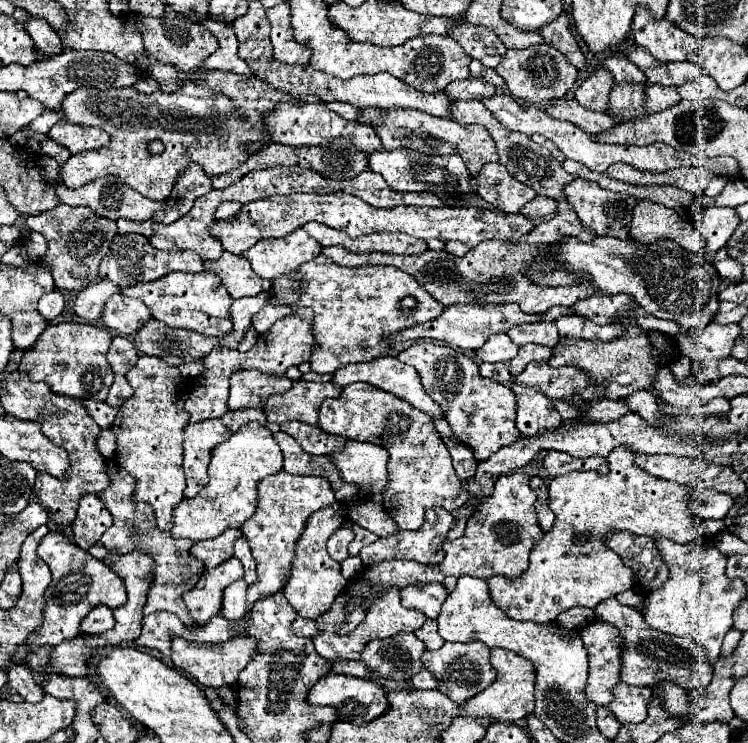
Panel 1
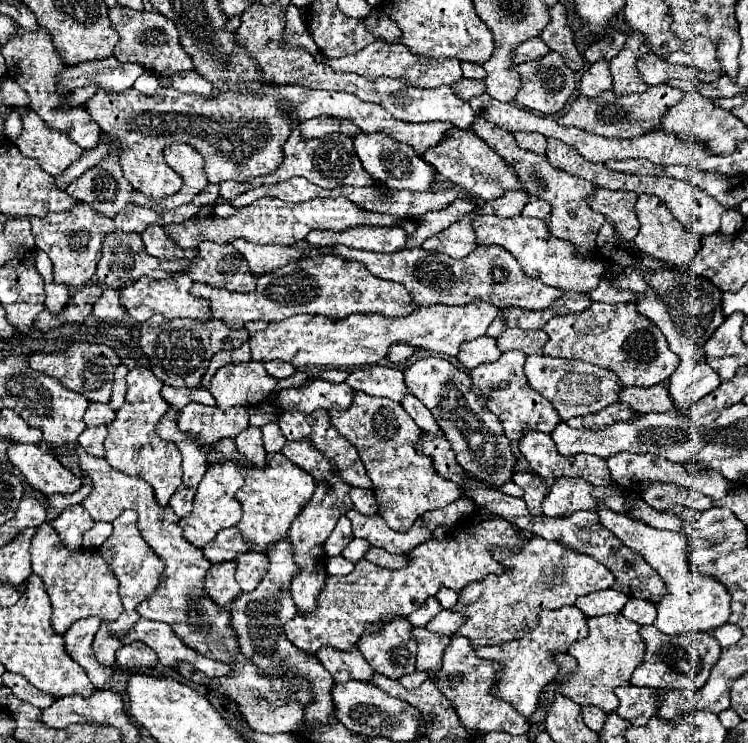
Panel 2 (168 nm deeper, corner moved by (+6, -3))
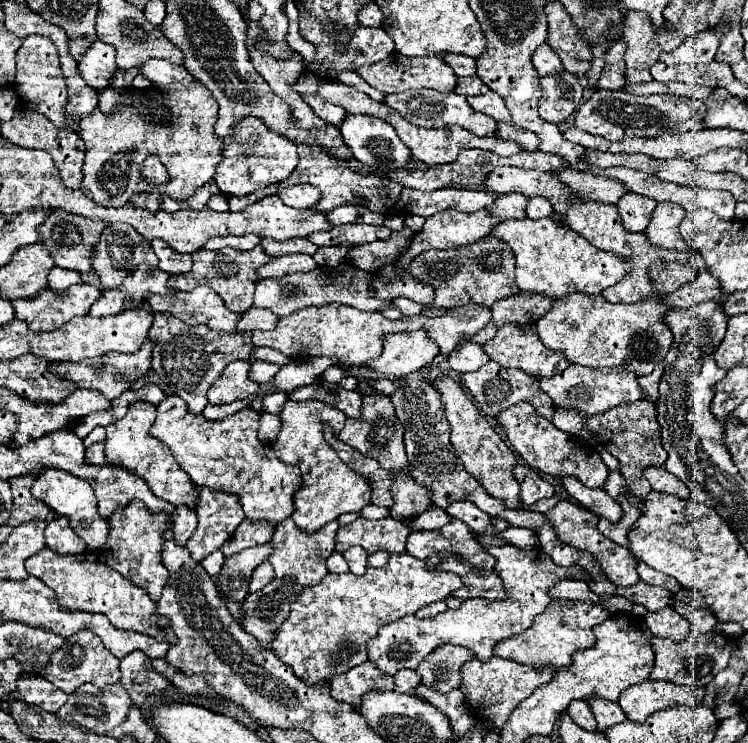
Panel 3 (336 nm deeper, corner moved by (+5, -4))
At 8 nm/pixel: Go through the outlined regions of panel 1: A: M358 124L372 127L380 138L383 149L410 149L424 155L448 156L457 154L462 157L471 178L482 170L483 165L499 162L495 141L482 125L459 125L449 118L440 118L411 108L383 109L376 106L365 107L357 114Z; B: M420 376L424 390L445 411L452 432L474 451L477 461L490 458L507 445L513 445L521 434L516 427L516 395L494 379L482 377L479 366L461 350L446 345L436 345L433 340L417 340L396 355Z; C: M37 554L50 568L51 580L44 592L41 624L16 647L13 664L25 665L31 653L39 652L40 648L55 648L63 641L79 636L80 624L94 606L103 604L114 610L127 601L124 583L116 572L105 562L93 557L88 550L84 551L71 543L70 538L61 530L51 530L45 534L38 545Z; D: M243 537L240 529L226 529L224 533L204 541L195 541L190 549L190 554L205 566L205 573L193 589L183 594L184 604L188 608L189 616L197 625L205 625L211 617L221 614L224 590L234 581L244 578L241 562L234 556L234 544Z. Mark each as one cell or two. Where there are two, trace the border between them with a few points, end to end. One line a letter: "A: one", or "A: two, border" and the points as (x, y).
A: one
B: one
C: one
D: two, border (233, 556), (226, 558), (210, 570), (205, 571)

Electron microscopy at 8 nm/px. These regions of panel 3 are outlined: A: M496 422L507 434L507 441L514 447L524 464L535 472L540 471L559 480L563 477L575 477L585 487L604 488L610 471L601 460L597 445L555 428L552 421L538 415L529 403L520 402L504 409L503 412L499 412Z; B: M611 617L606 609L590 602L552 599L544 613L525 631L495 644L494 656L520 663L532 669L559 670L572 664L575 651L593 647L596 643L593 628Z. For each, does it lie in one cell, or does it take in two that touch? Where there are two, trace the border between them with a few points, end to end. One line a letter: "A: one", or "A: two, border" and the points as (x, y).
A: one
B: one

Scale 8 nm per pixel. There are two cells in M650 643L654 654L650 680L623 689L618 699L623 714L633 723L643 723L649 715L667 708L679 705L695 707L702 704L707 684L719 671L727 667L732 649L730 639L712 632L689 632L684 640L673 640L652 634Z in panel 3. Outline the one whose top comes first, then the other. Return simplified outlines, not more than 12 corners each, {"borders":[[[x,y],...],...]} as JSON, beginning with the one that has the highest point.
{"borders":[[[652,634],[650,680],[704,689],[727,667],[730,639]],[[646,680],[623,689],[628,721],[702,704],[703,687]]]}

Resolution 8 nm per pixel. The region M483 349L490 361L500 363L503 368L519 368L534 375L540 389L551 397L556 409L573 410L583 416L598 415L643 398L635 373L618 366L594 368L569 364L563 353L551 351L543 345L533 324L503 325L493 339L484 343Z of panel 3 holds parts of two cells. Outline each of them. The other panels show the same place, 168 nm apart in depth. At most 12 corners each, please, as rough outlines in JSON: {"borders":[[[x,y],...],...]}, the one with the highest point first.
{"borders":[[[503,325],[483,345],[503,368],[553,377],[569,366],[536,325]],[[569,364],[537,376],[556,409],[583,416],[643,398],[618,366]]]}

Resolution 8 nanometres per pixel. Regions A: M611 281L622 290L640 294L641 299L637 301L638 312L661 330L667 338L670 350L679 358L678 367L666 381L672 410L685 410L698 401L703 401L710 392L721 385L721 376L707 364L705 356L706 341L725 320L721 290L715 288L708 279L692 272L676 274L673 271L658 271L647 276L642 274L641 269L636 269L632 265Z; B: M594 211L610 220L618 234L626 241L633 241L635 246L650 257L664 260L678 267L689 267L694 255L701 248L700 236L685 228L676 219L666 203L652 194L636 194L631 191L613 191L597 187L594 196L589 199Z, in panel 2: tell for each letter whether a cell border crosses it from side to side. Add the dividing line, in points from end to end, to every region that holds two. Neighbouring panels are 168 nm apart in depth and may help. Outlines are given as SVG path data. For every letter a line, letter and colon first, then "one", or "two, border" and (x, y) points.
A: one
B: two, border (639, 195), (634, 206), (639, 229), (633, 240)

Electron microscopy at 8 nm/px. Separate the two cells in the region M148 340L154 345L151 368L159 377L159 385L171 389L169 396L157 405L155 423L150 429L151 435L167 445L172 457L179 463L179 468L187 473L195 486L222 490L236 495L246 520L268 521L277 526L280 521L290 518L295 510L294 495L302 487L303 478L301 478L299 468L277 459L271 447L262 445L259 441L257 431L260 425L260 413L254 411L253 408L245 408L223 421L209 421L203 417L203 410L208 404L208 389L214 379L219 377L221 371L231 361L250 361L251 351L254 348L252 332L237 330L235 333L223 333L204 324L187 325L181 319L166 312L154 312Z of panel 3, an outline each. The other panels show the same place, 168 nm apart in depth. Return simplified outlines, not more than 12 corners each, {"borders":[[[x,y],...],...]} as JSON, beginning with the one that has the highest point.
{"borders":[[[154,312],[148,340],[159,385],[203,416],[252,332],[223,333]],[[157,405],[150,433],[195,486],[236,495],[246,520],[293,515],[299,468],[257,433],[260,413]]]}

